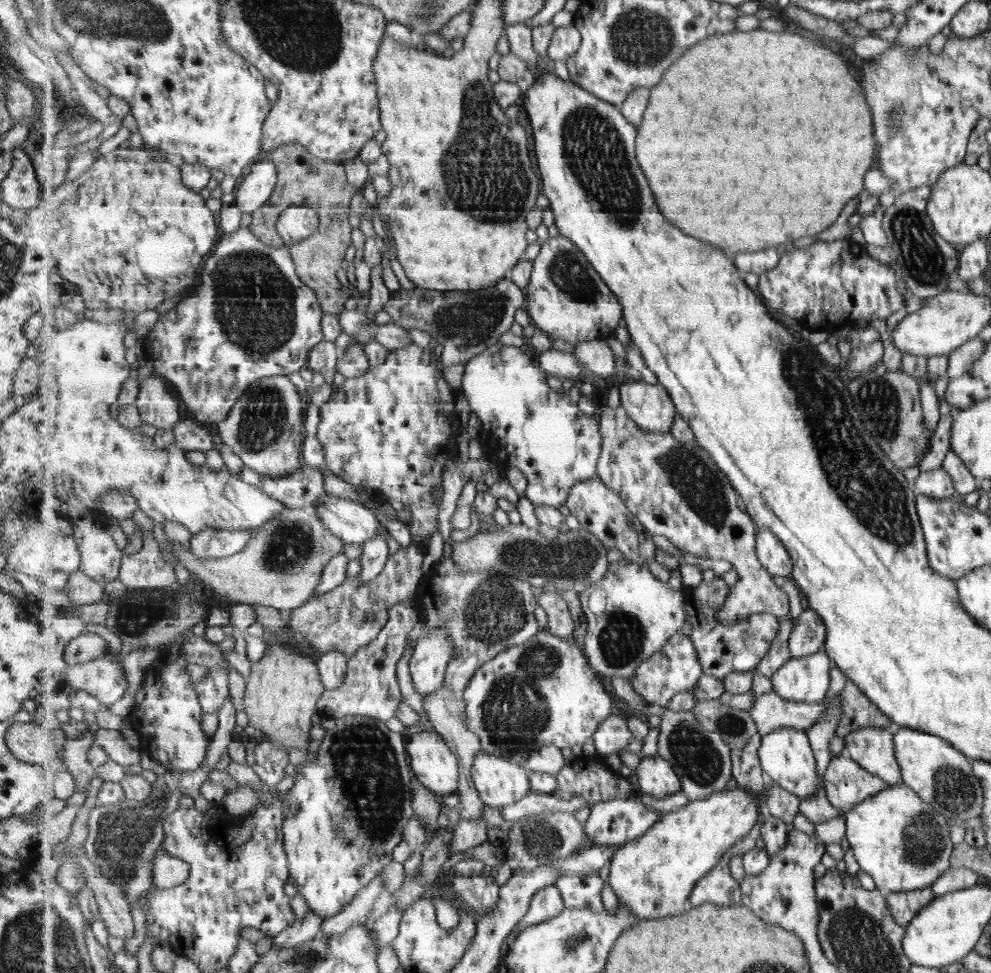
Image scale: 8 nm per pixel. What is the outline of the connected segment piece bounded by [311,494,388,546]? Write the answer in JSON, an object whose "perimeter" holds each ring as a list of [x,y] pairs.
{"perimeter":[[[325,494],[311,508],[312,513],[317,514],[317,509],[324,526],[347,544],[363,546],[374,536],[388,534],[371,510],[353,500]]]}

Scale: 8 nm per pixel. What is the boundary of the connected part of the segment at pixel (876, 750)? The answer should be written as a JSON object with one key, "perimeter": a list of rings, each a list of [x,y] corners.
{"perimeter":[[[862,728],[843,737],[843,752],[888,785],[899,784],[901,771],[894,756],[893,738],[893,728]]]}

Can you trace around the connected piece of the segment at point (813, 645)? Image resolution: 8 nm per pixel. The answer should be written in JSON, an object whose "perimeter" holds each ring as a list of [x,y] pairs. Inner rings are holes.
{"perimeter":[[[805,607],[792,630],[789,645],[792,658],[801,658],[825,650],[826,636],[824,620],[812,608]]]}

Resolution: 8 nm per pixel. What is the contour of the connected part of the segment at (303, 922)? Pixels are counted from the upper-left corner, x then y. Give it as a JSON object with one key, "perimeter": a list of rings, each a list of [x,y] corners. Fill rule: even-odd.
{"perimeter":[[[307,911],[306,915],[281,934],[273,937],[273,946],[280,948],[293,948],[303,943],[310,943],[321,934],[324,918],[316,915],[315,911]]]}

